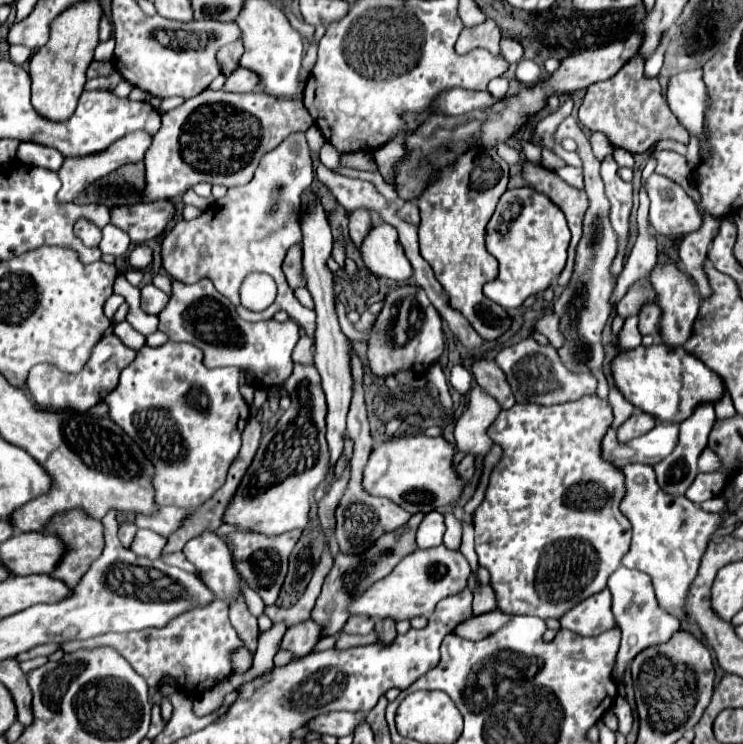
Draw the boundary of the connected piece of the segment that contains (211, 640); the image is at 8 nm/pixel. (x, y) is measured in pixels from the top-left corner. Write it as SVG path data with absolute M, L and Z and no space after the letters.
M215 599L205 609L193 609L189 613L183 613L161 629L105 633L89 641L62 643L61 649L65 653L71 653L77 649L111 647L127 659L127 663L147 681L147 685L157 685L161 677L171 675L173 679L177 679L181 691L185 691L187 695L197 695L211 689L231 673L231 661L227 655L233 647L239 645L241 641L237 641L237 633L233 633L233 625L229 623L229 605L221 599Z

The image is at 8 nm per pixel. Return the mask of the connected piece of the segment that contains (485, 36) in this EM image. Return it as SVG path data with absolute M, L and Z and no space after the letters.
M485 21L481 25L475 25L475 27L469 27L469 29L463 29L459 39L457 39L457 45L455 49L459 53L469 53L473 49L487 49L491 51L493 55L501 55L501 49L499 49L499 41L501 41L501 31L499 27L493 23L493 21Z

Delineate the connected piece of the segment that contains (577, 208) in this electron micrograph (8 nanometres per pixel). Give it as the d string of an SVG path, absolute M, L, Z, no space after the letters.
M529 159L523 161L521 171L523 171L523 179L527 181L527 185L533 187L535 191L541 191L543 195L547 195L565 213L565 217L569 221L569 229L573 235L571 243L569 243L569 259L567 259L563 273L557 279L557 285L565 287L571 277L571 271L573 271L575 247L581 239L581 223L583 223L583 217L587 211L587 195L585 195L585 191L579 191L579 189L573 189L571 185L567 185L555 171L545 169Z

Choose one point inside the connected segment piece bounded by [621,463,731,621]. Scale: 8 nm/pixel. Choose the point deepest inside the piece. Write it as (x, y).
(670, 534)

